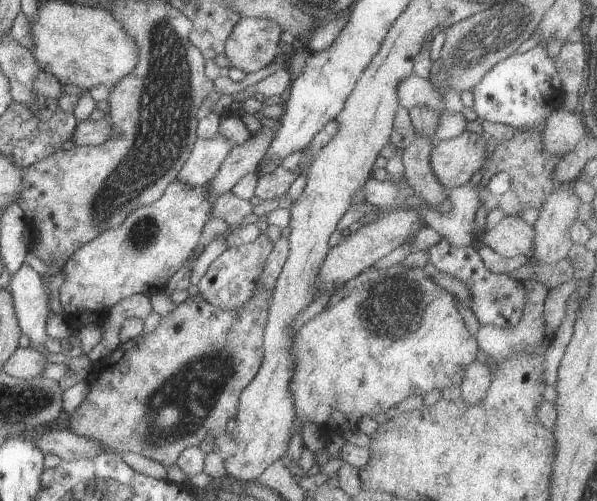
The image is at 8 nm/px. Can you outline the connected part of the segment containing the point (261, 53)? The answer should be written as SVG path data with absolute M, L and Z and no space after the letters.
M241 17L226 41L224 54L231 61L230 67L250 74L271 65L273 60L282 52L279 43L283 32L281 26L271 20Z

